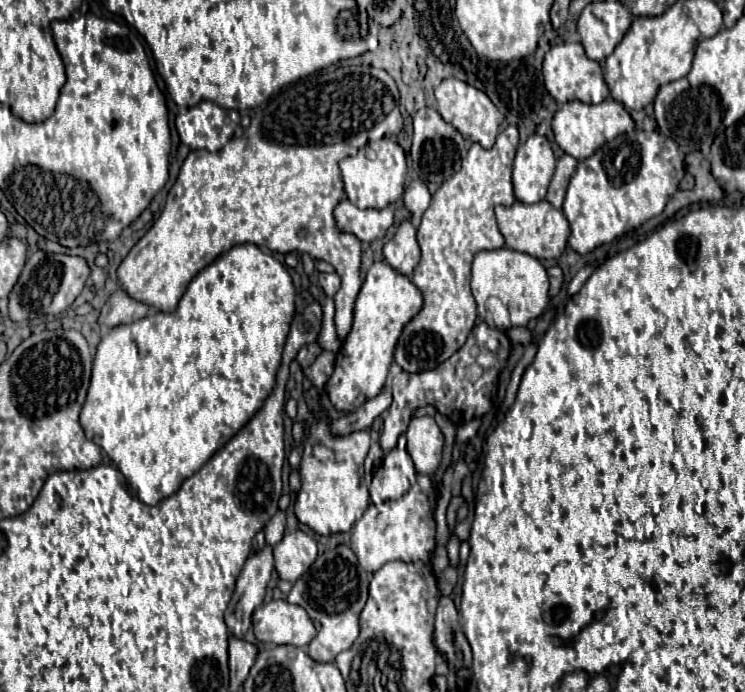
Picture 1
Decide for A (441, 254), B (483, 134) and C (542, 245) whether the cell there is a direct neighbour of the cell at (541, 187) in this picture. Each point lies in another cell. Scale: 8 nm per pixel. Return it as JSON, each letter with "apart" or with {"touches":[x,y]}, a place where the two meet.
{"A":{"touches":[512,172]},"B":"apart","C":{"touches":[531,203]}}

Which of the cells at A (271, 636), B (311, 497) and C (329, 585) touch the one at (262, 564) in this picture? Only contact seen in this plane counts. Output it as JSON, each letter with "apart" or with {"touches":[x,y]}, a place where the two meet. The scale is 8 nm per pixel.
{"A":{"touches":[253,613]},"B":"apart","C":"apart"}

